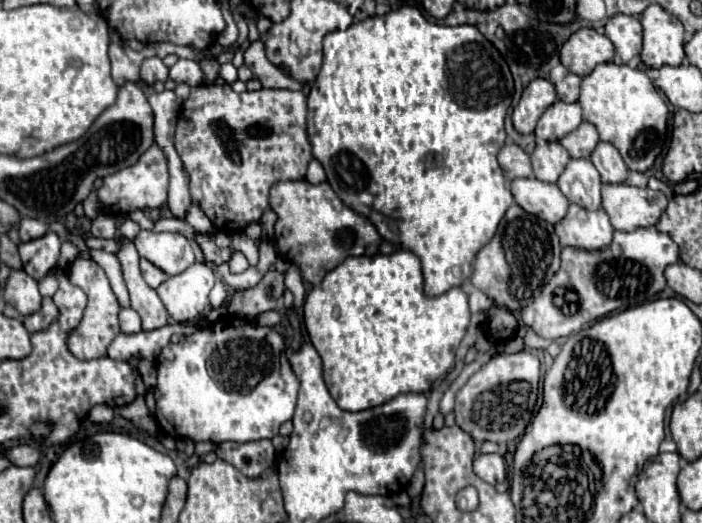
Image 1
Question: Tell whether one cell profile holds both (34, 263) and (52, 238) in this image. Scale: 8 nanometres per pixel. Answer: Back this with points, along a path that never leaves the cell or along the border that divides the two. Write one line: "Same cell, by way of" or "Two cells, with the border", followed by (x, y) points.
Same cell, by way of (42, 256), (51, 253)

